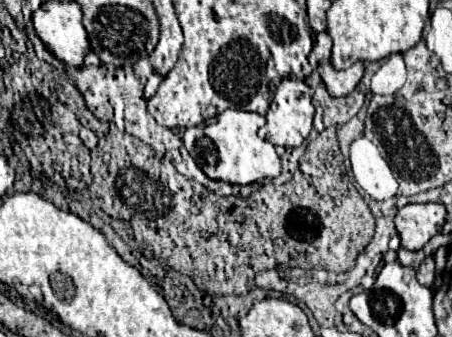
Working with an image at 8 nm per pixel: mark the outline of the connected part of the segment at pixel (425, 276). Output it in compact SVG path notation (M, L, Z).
M433 255L425 257L425 261L423 261L421 267L417 269L417 279L419 279L421 285L431 287L433 279L435 279L435 257L433 257Z

